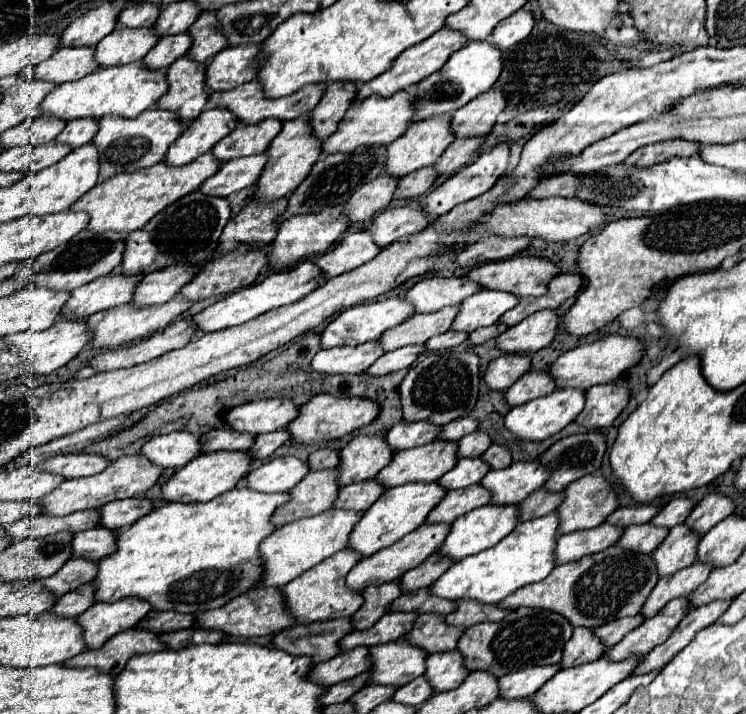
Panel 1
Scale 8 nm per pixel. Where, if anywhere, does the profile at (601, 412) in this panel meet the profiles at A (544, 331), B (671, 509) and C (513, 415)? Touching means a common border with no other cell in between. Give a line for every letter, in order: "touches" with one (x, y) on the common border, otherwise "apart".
A: apart
B: apart
C: touches (583, 406)

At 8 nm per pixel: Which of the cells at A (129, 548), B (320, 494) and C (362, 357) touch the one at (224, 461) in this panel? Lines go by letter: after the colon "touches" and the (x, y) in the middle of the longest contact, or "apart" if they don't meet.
A: touches (205, 501)
B: apart
C: apart

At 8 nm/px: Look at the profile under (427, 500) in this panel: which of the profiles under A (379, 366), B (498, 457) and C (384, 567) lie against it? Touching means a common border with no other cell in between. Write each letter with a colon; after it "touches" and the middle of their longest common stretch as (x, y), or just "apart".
A: apart
B: apart
C: touches (394, 542)

